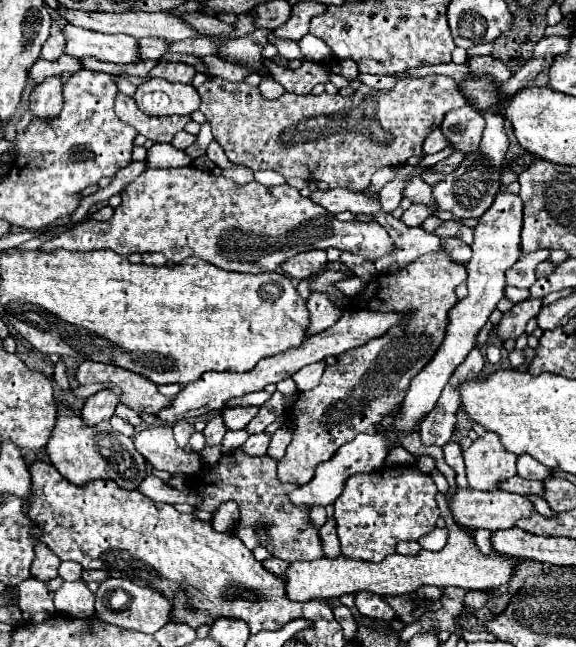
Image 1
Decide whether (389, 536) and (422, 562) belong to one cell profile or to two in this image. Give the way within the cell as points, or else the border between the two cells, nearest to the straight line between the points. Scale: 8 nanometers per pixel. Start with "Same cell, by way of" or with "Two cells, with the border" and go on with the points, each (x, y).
Two cells, with the border (341, 553), (344, 556), (347, 556), (348, 558), (367, 560), (368, 562), (375, 563), (382, 562), (384, 558), (390, 557), (392, 554), (395, 553)

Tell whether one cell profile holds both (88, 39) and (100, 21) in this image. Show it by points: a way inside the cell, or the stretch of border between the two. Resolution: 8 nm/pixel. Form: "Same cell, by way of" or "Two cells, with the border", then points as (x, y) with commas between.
Two cells, with the border (69, 23), (73, 24), (74, 26), (95, 30), (96, 32), (103, 32), (104, 34), (127, 34), (128, 36), (139, 39)

